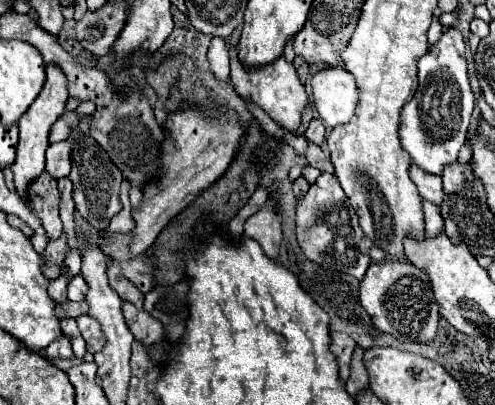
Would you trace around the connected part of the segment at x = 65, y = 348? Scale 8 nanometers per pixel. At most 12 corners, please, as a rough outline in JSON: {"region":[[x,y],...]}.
{"region":[[59,337],[47,347],[49,357],[71,359],[69,337]]}

